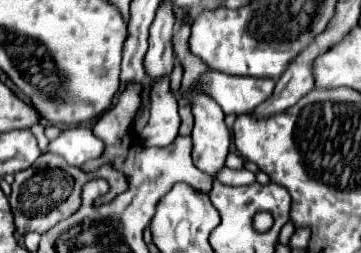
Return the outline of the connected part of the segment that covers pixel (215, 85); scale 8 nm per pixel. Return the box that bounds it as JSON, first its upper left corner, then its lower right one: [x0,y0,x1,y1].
[203,72,275,114]

